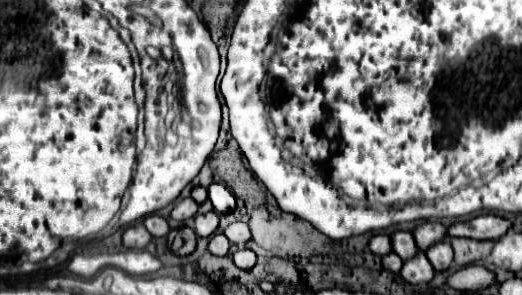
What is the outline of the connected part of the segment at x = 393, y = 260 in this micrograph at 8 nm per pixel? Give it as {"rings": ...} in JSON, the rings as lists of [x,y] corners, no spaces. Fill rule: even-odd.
{"rings":[[[391,252],[391,254],[383,256],[383,266],[385,266],[385,270],[389,270],[389,272],[399,272],[401,266],[403,266],[403,260],[401,260],[395,252]]]}

